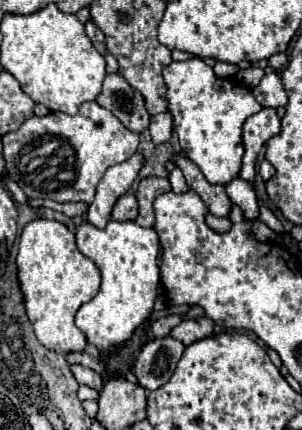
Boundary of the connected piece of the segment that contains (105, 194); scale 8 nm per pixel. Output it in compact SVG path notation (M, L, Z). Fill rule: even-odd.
M134 153L126 161L108 167L96 187L96 199L88 207L86 221L90 221L92 225L102 229L110 219L110 211L112 211L116 199L128 191L128 187L138 177L142 167L144 167L144 157L140 153Z

